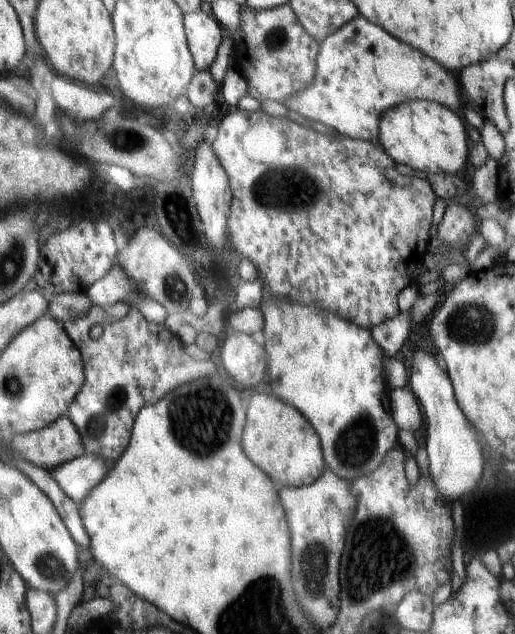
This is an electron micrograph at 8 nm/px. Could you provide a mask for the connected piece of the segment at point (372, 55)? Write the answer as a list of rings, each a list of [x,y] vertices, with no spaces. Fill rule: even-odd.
[[[358,16],[320,44],[317,56],[317,74],[314,76],[313,83],[306,89],[288,96],[284,100],[284,105],[288,110],[297,112],[309,121],[322,122],[337,133],[357,140],[379,143],[381,133],[378,131],[378,124],[385,112],[407,100],[425,99],[459,111],[473,144],[482,143],[480,132],[469,125],[462,110],[457,108],[459,106],[457,86],[447,71],[443,70],[442,65],[430,56],[424,55],[420,50],[415,50],[411,45],[400,41],[398,37],[391,36],[386,29],[373,24],[366,17]]]

